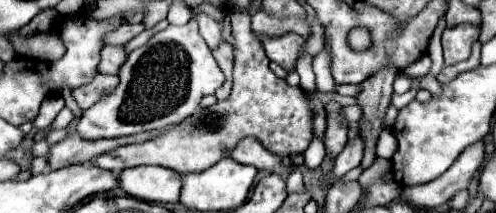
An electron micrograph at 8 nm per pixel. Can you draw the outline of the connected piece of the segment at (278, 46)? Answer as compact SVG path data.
M287 33L283 37L275 37L263 39L263 49L267 53L267 57L275 63L279 63L287 73L295 69L295 61L299 57L299 49L303 47L305 39L299 37L297 33Z

